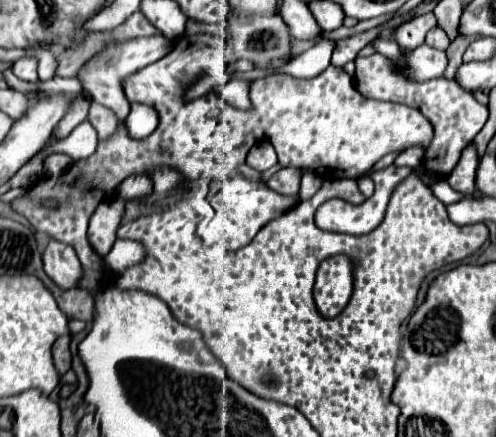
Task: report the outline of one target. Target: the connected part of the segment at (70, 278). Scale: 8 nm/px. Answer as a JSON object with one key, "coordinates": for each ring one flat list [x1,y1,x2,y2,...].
{"coordinates":[[49,241,45,249,45,273,61,289,73,289,83,279,83,267,77,253,69,245,57,241]]}

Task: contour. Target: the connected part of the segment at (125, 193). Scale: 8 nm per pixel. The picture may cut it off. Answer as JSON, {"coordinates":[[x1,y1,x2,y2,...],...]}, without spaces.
{"coordinates":[[135,173,135,175,129,175,118,187,117,194,125,200,134,200,135,197,141,197,141,195,149,195,153,193,153,183,147,175,143,173]]}

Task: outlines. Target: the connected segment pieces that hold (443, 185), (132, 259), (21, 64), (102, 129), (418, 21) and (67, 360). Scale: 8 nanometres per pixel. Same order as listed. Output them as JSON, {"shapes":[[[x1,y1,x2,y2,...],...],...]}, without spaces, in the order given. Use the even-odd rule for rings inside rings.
{"shapes":[[[445,179,437,181,435,185,431,185,431,189,433,189,435,197,437,197,439,201,443,201,445,205,449,205,449,203,457,203,457,201,461,201,461,199,465,197,465,195,461,195,461,193,455,193,455,191,449,187,449,183,447,183]],[[117,239,109,255,105,257,105,265,111,273,121,273,127,267,133,267,145,259,145,245,133,239]],[[21,59,13,65,13,73,23,79,23,81,29,81,29,83,35,83,39,81,39,75,37,75,37,59]],[[91,103,89,121,95,127,95,131,99,133,99,139,103,139,103,141,109,139,117,131,117,125,119,125,115,113,111,109,99,105,99,103]],[[425,13,425,15,419,15,407,23,403,23,399,29,397,29,397,43,401,49,415,49,419,45,423,45,425,41,425,33,429,29,433,29,437,23,437,17,433,13]],[[71,335,59,337,53,345,53,359,55,359,55,367,61,373,67,373,71,369,71,351,69,351,69,341]]]}

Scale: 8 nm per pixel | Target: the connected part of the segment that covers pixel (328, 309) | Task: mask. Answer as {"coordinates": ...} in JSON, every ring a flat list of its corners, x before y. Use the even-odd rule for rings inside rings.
{"coordinates":[[337,255,321,263,315,281,315,303,321,315,337,317,353,295,353,259]]}

